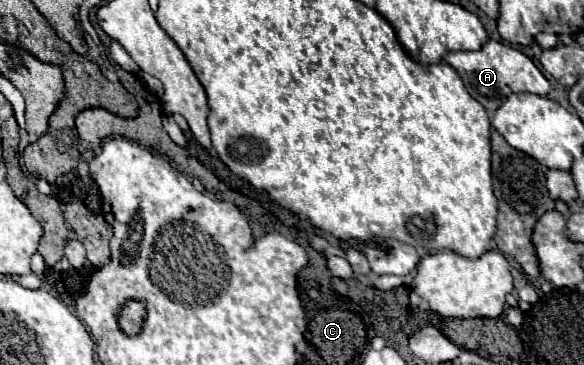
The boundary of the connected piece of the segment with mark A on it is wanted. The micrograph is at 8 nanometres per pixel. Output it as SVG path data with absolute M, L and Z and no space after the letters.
M488 40L478 52L448 52L444 62L458 72L468 94L488 112L496 112L506 102L508 94L514 92L532 92L538 96L546 96L550 92L550 82L526 54L496 40Z

